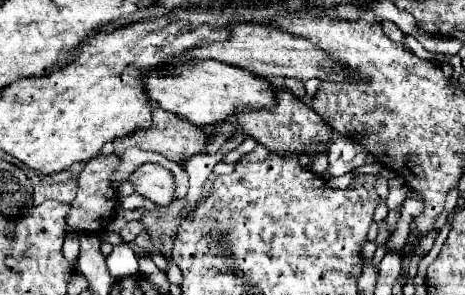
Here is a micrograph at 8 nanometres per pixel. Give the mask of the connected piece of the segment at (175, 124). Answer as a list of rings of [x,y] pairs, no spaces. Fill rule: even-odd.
[[[154,106],[154,108],[152,108],[152,126],[150,126],[150,128],[132,132],[132,134],[122,136],[122,138],[116,138],[112,144],[114,144],[114,152],[116,152],[118,156],[122,156],[122,154],[126,152],[126,148],[138,146],[138,148],[142,148],[142,150],[160,152],[160,154],[164,154],[166,158],[170,158],[170,160],[182,164],[186,158],[204,152],[204,140],[206,140],[206,134],[204,134],[200,128],[196,128],[192,122],[182,120],[182,118],[178,118],[176,114],[172,114],[172,112],[168,112],[168,110],[162,110],[160,106]]]

